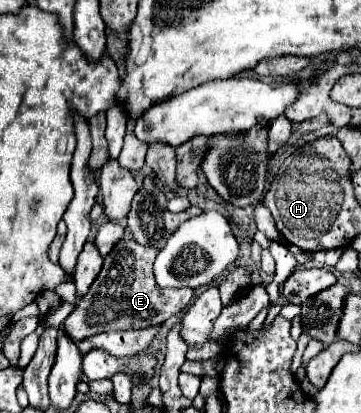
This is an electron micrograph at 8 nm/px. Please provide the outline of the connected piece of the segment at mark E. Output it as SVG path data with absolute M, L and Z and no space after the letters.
M122 238L120 244L116 244L116 248L112 248L112 252L104 258L104 266L96 276L96 280L92 282L88 294L78 302L76 310L64 320L62 326L66 334L72 340L80 342L100 332L148 328L186 310L186 306L190 306L194 290L160 288L152 276L152 264L156 256L158 256L156 248L136 244L134 238Z

